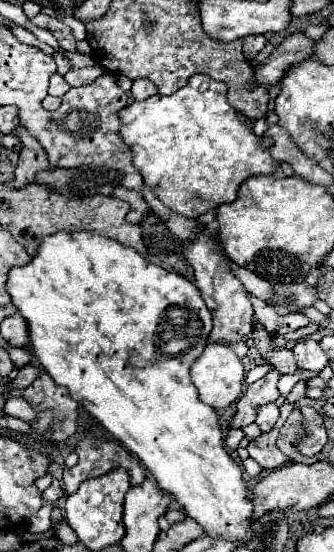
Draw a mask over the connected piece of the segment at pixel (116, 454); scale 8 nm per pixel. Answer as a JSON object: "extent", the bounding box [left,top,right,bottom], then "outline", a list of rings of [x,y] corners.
{"extent":[64,437,146,495],"outline":[[[86,437],[76,445],[74,451],[78,453],[80,463],[64,471],[64,487],[68,495],[76,493],[82,481],[100,477],[116,467],[122,467],[128,471],[132,485],[140,485],[146,479],[146,469],[142,469],[140,461],[118,441]]]}

